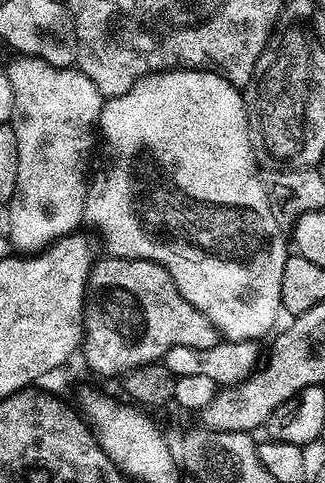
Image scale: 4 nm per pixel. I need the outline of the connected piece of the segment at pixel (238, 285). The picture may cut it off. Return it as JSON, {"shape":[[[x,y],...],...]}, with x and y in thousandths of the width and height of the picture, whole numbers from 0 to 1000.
{"shape":[[[594,141],[588,145],[498,145],[489,153],[452,153],[437,166],[425,166],[412,174],[412,182],[400,190],[388,190],[360,203],[335,203],[323,209],[320,222],[308,232],[302,277],[305,284],[320,284],[320,294],[332,300],[332,337],[323,340],[320,354],[314,354],[298,369],[292,362],[292,366],[280,371],[271,387],[271,404],[265,406],[258,447],[274,462],[283,458],[314,472],[323,489],[332,493],[332,509],[345,516],[335,520],[363,534],[434,534],[437,538],[483,542],[489,551],[508,551],[523,563],[529,578],[542,582],[548,605],[560,605],[560,613],[572,613],[572,621],[585,621],[585,629],[597,629],[597,638],[609,638],[609,646],[622,646],[640,656],[692,702],[729,708],[732,704],[800,704],[800,698],[806,698],[809,692],[828,689],[825,694],[834,694],[840,685],[852,681],[849,665],[855,665],[858,658],[868,658],[868,636],[862,631],[862,615],[868,613],[868,559],[880,555],[880,538],[892,524],[892,501],[880,491],[877,470],[855,458],[837,437],[837,424],[825,412],[825,387],[815,371],[809,366],[797,369],[797,364],[788,362],[794,329],[782,313],[775,313],[775,292],[769,290],[769,273],[763,271],[763,242],[757,240],[757,224],[751,222],[748,193],[742,193],[729,180],[711,178],[683,155],[649,145]]]}

